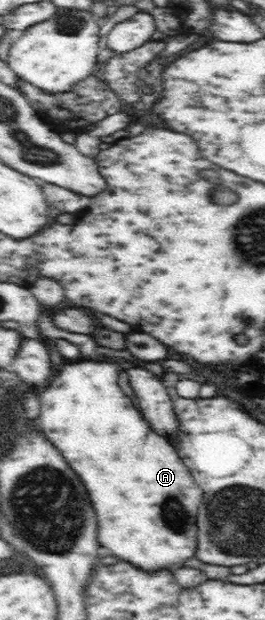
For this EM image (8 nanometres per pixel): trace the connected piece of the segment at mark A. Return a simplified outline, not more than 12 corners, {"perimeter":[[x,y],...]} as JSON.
{"perimeter":[[73,361],[42,434],[139,569],[197,555],[203,491],[117,383]]}

